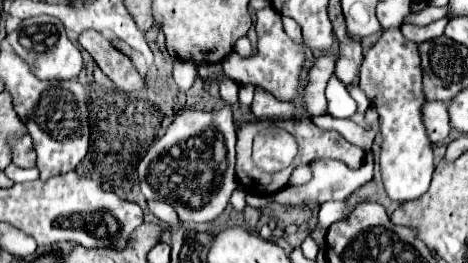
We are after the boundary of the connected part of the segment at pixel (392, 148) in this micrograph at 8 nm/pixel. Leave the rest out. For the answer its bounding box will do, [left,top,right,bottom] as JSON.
[359,30,433,202]

